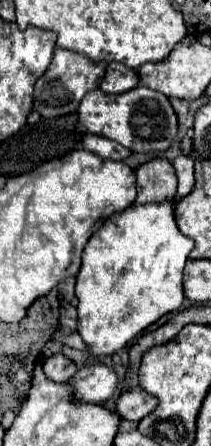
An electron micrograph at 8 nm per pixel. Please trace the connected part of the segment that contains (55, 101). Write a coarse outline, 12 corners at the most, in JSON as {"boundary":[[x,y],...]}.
{"boundary":[[57,48],[35,84],[43,118],[75,112],[107,62]]}

